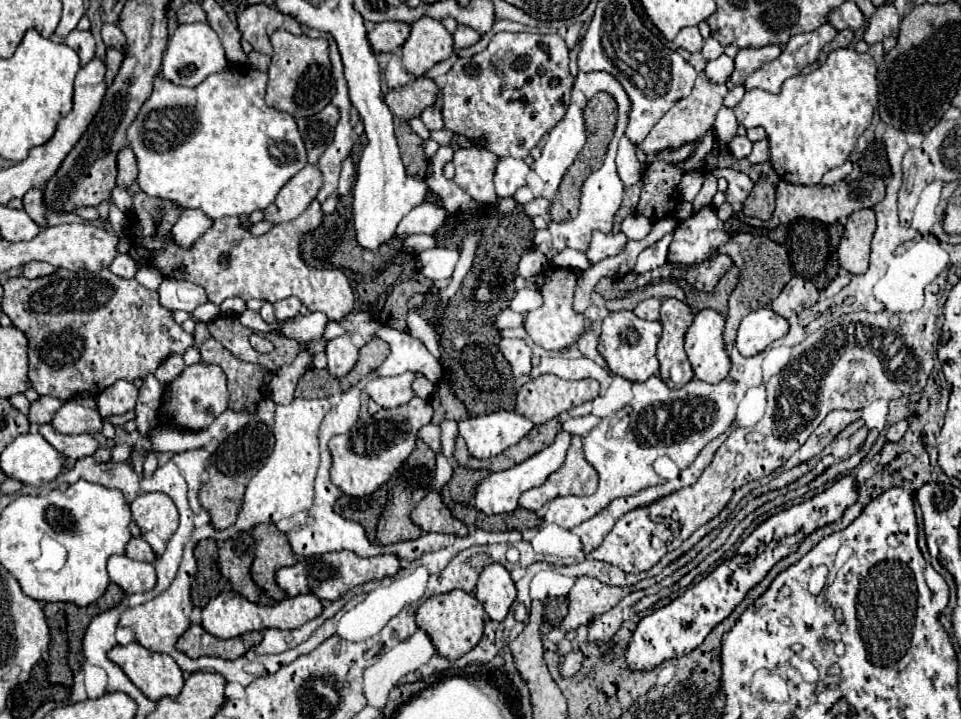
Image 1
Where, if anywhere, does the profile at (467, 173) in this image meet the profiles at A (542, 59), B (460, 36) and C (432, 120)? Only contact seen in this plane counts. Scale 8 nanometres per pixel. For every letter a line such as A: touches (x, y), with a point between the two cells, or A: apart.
A: touches (486, 149)
B: apart
C: apart

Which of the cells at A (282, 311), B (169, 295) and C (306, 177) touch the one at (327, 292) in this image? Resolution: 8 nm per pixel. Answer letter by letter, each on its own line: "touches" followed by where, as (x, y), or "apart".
A: touches (289, 297)
B: touches (191, 282)
C: touches (298, 216)

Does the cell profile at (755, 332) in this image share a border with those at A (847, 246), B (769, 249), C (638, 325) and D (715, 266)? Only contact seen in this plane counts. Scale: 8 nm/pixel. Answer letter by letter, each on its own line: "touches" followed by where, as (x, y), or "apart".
A: apart
B: touches (740, 322)
C: apart
D: apart

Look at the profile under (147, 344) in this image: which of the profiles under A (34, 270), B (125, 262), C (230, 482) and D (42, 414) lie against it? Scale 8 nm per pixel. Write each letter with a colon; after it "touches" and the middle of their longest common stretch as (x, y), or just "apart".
A: touches (40, 276)
B: touches (119, 275)
C: apart
D: touches (53, 397)

